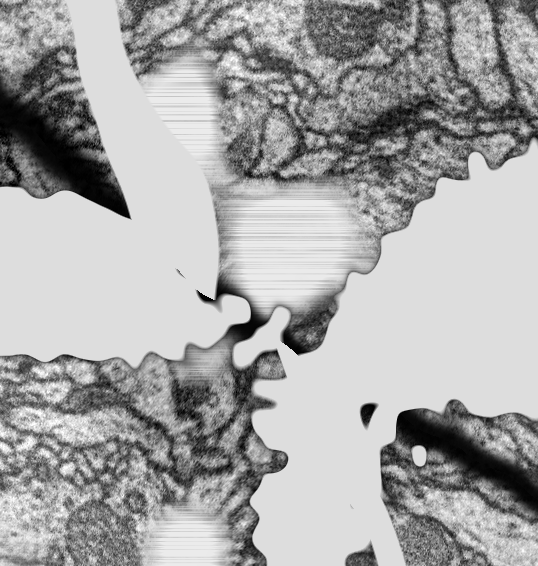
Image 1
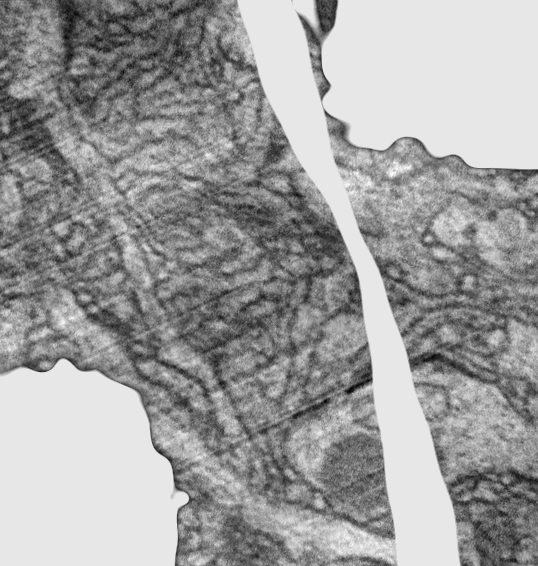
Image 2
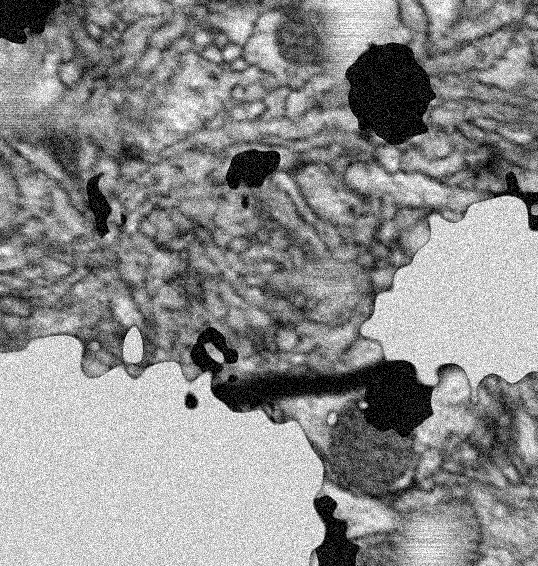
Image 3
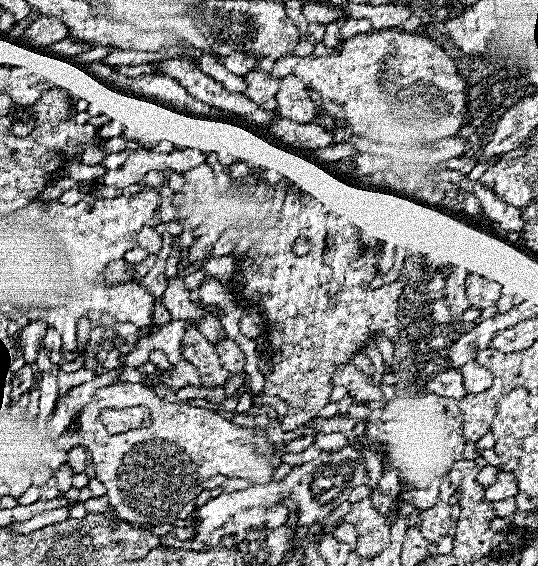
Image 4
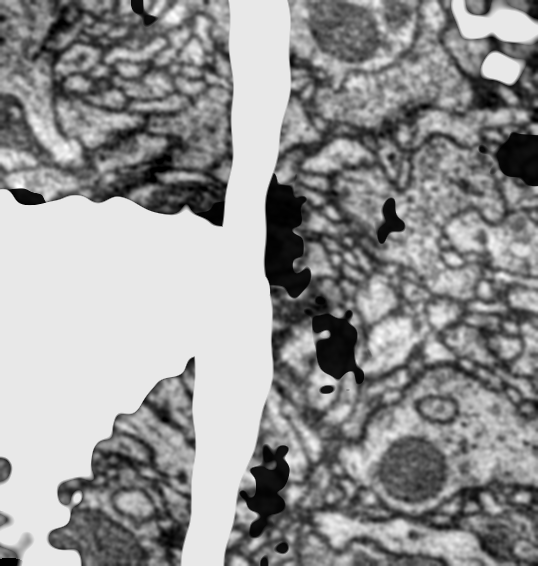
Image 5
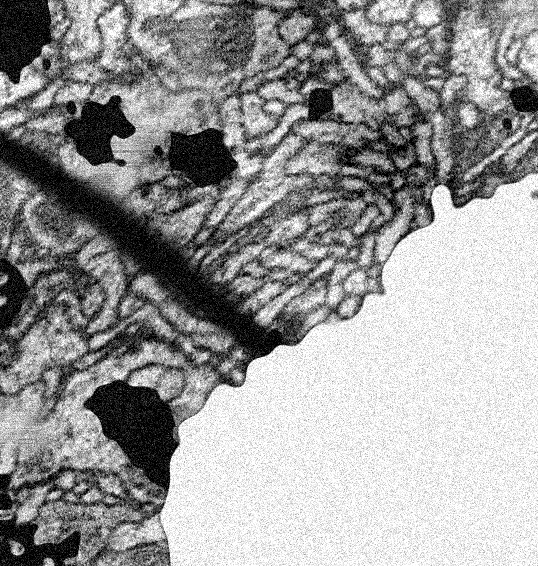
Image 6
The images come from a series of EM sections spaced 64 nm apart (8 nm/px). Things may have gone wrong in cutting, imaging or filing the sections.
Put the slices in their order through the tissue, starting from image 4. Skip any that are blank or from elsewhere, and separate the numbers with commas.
4, 3, 6, 2, 5, 1

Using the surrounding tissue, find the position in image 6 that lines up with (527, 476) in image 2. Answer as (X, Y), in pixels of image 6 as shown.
(45, 480)

